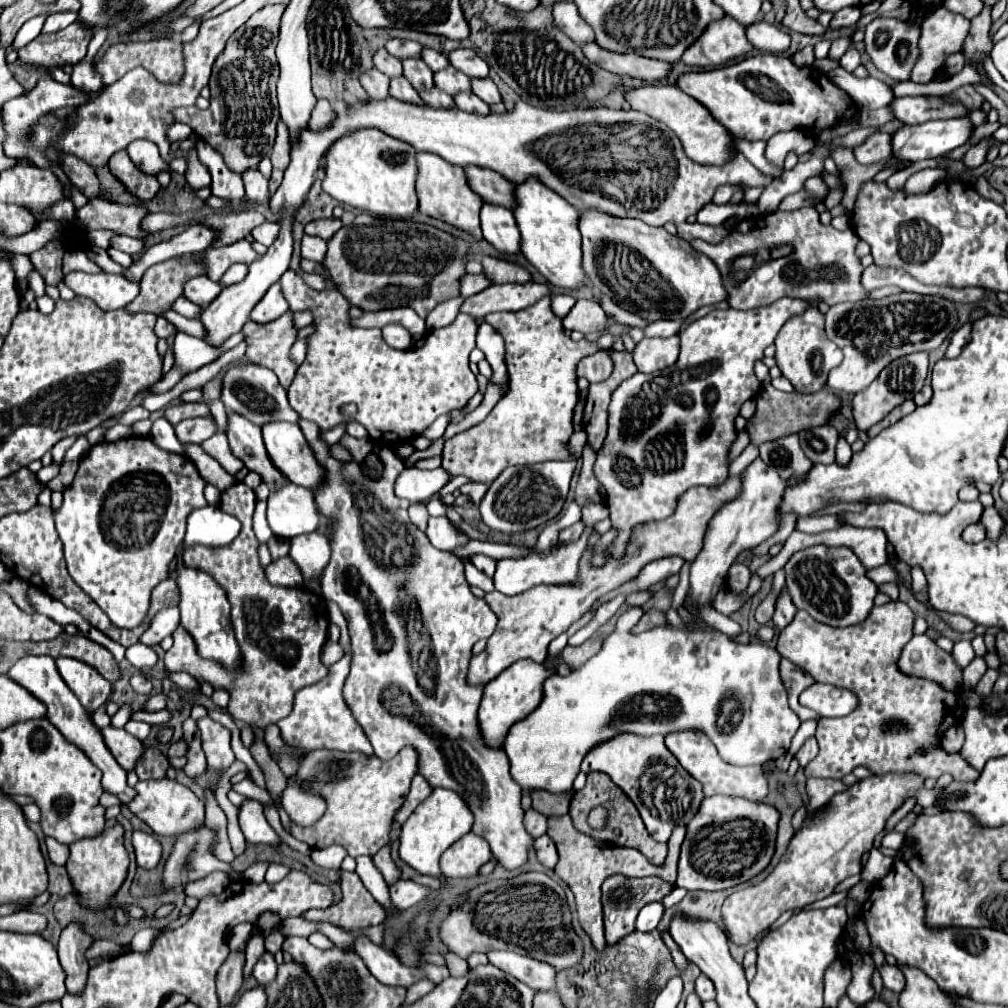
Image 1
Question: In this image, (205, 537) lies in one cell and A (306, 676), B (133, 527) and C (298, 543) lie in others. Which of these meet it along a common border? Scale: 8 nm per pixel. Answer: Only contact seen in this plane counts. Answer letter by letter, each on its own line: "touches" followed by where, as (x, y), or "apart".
A: touches (227, 543)
B: touches (186, 522)
C: apart

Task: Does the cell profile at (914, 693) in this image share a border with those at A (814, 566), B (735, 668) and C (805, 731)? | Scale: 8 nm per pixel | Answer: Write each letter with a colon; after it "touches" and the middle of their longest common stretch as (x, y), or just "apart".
A: touches (832, 625)
B: touches (778, 652)
C: touches (817, 725)

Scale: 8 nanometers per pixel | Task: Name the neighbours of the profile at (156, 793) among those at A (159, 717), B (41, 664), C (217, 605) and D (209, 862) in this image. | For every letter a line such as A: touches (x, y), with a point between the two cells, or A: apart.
A: apart
B: touches (133, 797)
C: apart
D: touches (189, 831)

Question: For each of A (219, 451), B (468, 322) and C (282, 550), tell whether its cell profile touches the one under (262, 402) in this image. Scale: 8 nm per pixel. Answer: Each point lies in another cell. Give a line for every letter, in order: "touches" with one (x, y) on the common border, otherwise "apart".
A: apart
B: touches (290, 404)
C: apart

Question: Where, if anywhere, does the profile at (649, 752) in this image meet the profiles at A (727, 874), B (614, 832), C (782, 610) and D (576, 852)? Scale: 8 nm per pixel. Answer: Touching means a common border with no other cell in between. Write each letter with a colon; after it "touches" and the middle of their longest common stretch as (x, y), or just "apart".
A: touches (696, 812)
B: touches (632, 803)
C: apart
D: touches (673, 831)

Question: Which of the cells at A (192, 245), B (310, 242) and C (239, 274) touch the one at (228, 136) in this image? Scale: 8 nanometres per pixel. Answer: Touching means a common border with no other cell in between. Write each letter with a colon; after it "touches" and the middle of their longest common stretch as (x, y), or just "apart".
A: apart
B: apart
C: apart

